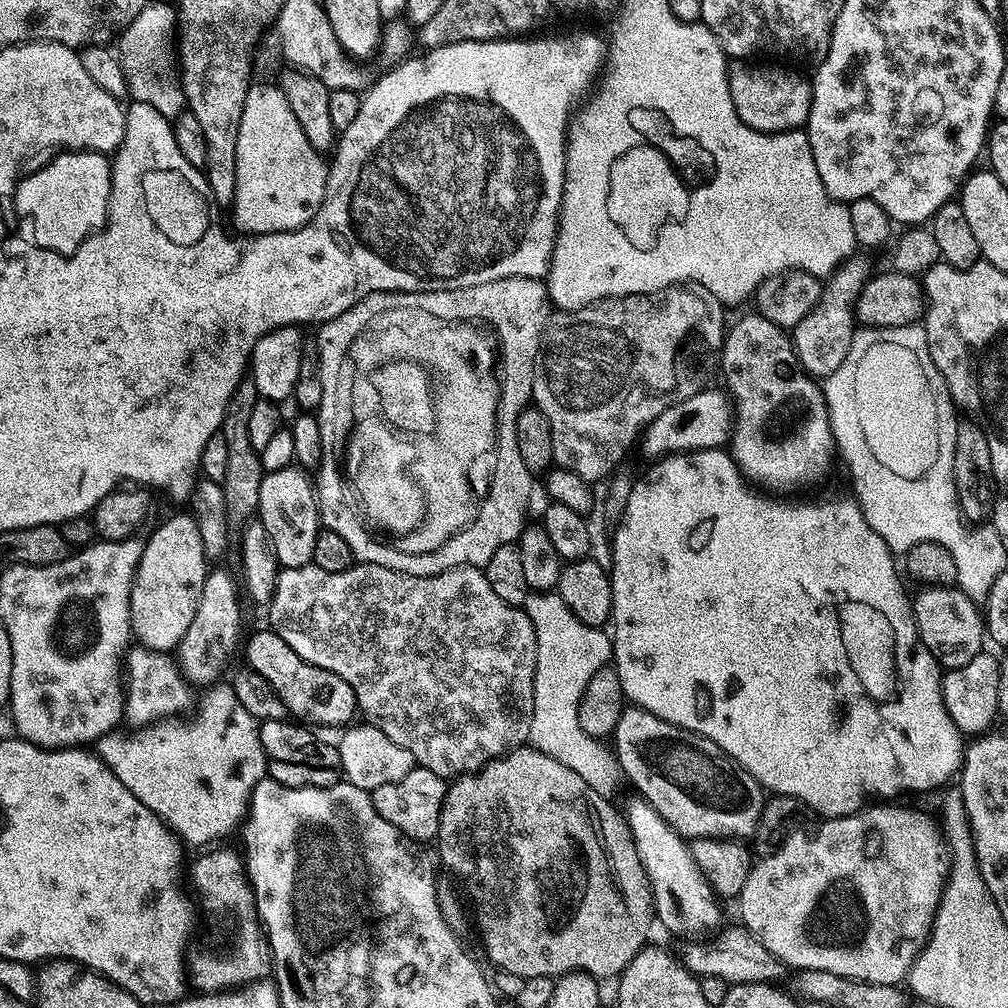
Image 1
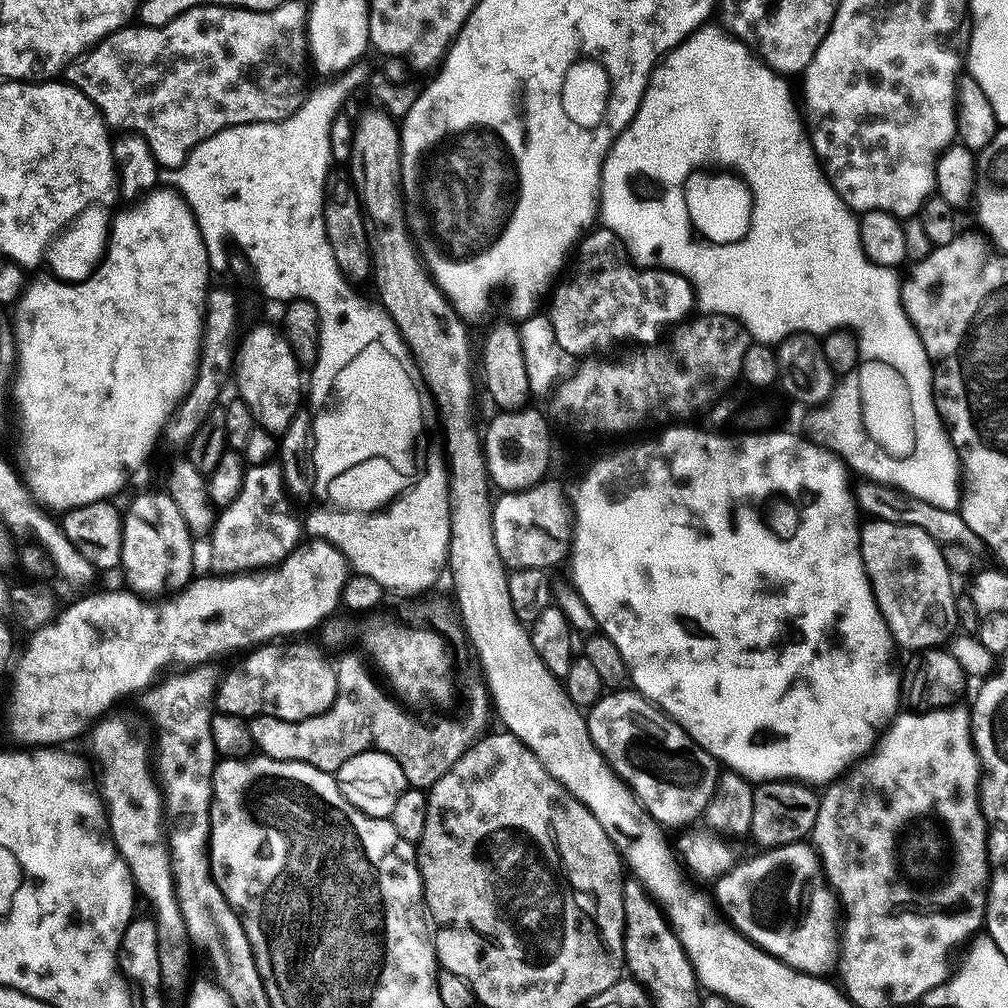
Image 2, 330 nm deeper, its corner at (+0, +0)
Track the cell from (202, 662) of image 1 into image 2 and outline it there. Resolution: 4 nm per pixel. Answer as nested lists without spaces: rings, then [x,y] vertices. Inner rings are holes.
[[[279,463],[251,465],[245,471],[238,498],[215,517],[210,533],[213,569],[220,574],[247,574],[285,560],[302,540],[300,520],[288,512],[291,502]]]

